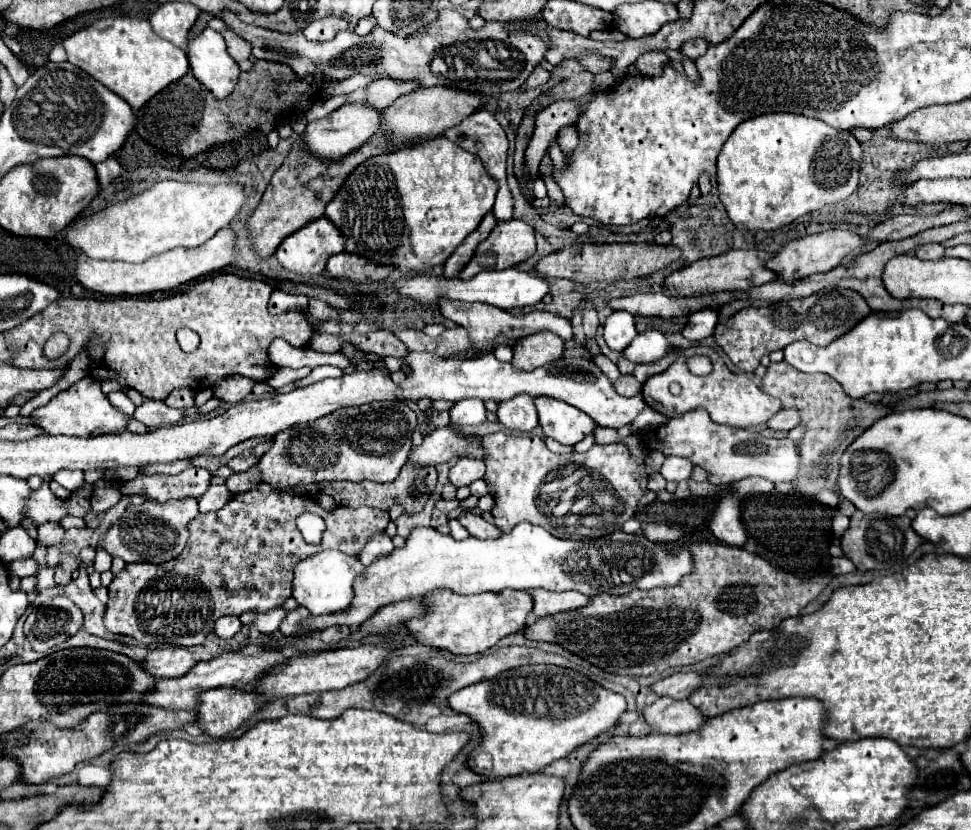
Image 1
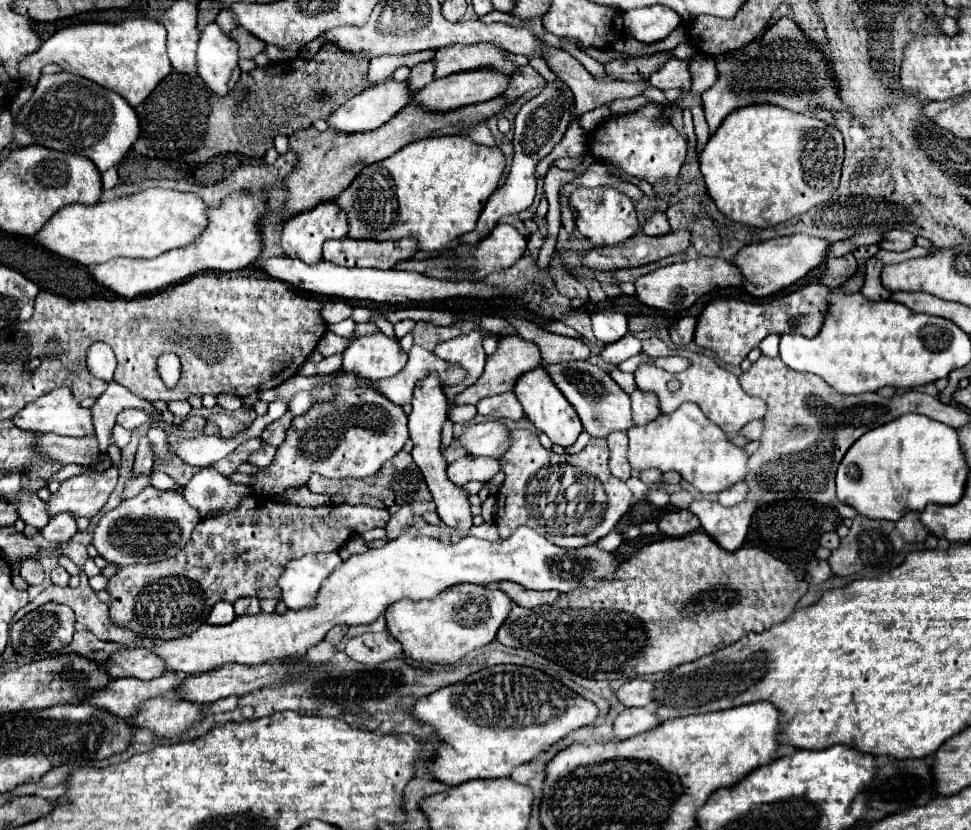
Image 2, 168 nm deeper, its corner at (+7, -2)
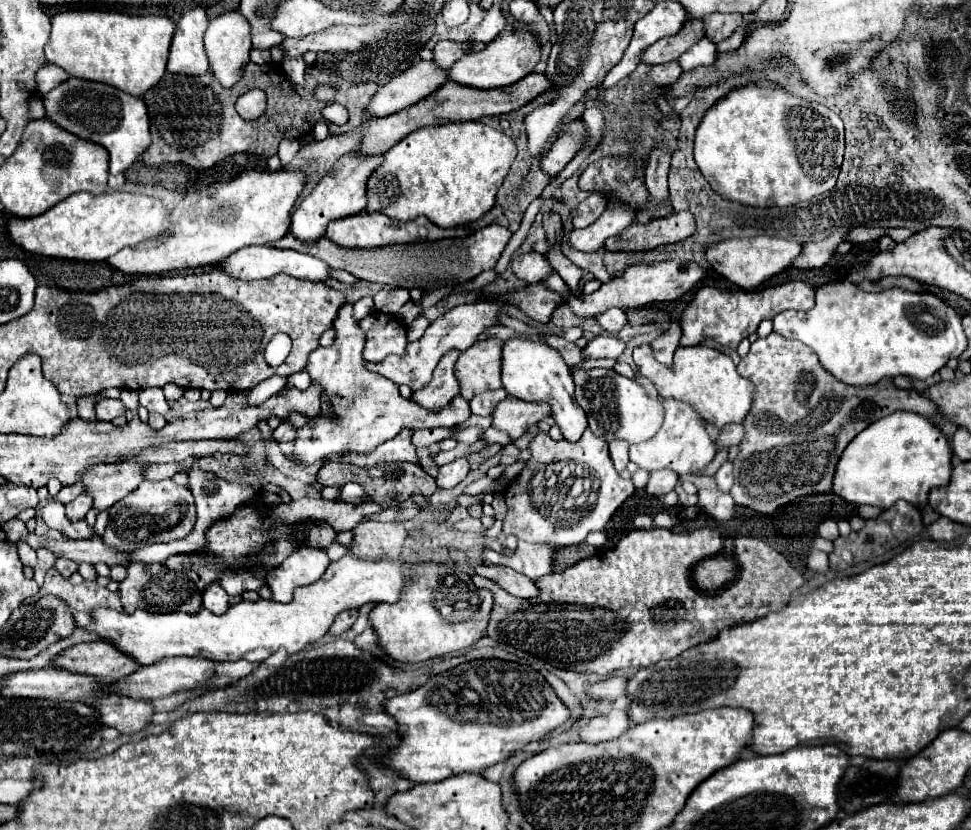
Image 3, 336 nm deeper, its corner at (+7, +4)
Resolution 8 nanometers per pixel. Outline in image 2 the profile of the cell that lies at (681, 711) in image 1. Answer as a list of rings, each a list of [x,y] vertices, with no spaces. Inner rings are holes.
[[[625,707],[615,719],[615,739],[629,739],[661,723],[653,707]]]

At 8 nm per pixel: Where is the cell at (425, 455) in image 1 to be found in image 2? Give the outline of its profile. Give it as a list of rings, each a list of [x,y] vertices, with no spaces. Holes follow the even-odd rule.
[[[487,421],[469,425],[455,439],[469,457],[493,457],[499,459],[509,447],[509,431],[499,421]]]

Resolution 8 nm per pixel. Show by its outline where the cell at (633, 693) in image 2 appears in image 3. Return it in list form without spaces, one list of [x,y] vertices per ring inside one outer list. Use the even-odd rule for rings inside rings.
[[[607,677],[599,683],[593,683],[587,687],[587,695],[591,699],[609,699],[609,701],[615,701],[617,697],[625,695],[625,685],[627,685],[627,679],[625,677]]]

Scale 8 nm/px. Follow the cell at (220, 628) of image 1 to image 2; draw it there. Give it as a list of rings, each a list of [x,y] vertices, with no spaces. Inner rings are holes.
[[[217,603],[207,619],[209,625],[229,625],[235,619],[235,611],[231,603]]]

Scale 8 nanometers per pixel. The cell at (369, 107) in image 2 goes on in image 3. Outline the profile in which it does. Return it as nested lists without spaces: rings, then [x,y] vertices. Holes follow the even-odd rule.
[[[419,59],[405,73],[379,87],[377,95],[373,95],[367,105],[367,113],[371,117],[393,115],[405,107],[411,107],[413,103],[419,103],[443,83],[447,83],[445,69],[441,69],[435,61]]]

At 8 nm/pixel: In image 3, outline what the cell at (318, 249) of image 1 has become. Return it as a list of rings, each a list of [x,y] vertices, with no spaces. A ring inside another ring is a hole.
[[[359,149],[341,157],[337,161],[337,165],[333,165],[333,169],[319,181],[319,185],[295,209],[293,219],[291,219],[291,233],[301,241],[317,241],[325,235],[325,227],[329,221],[361,213],[367,205],[365,181],[369,179],[369,173],[373,173],[373,169],[377,169],[377,165],[381,165],[383,159],[385,159],[383,155],[369,157],[369,155],[361,153]]]

